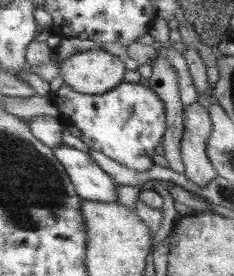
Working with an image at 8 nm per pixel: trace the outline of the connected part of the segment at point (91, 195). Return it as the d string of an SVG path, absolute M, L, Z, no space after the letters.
M58 144L54 148L54 155L66 167L74 187L83 199L118 203L119 184L100 168L100 164L88 152L66 144Z

